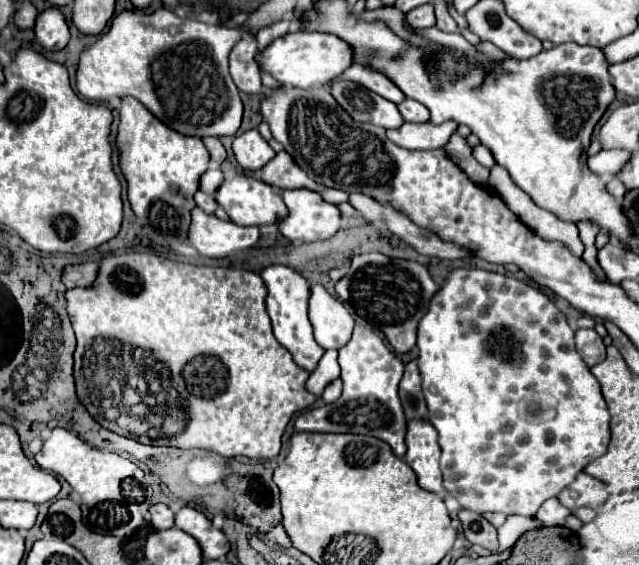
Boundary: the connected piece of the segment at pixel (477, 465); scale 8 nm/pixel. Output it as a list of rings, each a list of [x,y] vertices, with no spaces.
[[[457,268],[449,272],[439,292],[431,298],[429,312],[423,316],[417,328],[417,346],[419,346],[419,358],[417,366],[423,380],[423,394],[429,408],[429,422],[439,432],[439,446],[441,446],[441,472],[443,472],[443,486],[449,492],[449,496],[457,498],[463,508],[475,510],[475,512],[503,512],[503,514],[521,514],[521,516],[535,516],[539,506],[557,496],[563,488],[567,488],[575,476],[595,458],[603,456],[607,452],[609,444],[609,410],[601,396],[601,386],[587,368],[587,364],[581,360],[581,356],[575,350],[573,344],[573,330],[567,324],[561,310],[541,292],[525,282],[487,272],[481,268]]]

